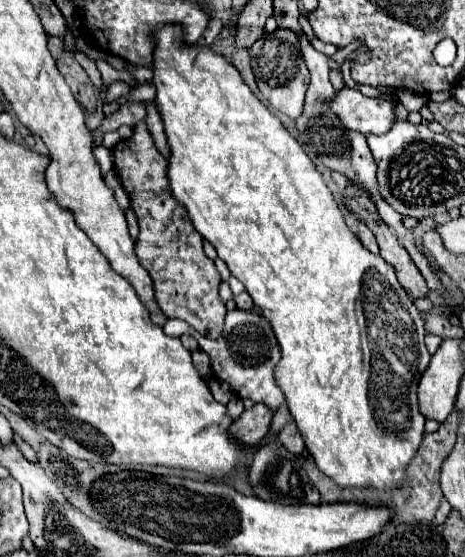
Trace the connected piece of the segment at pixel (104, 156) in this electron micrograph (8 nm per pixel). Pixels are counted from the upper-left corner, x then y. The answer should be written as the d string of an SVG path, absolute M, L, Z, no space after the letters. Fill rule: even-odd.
M95 148L95 158L99 160L103 174L107 174L113 168L113 152L109 148Z

